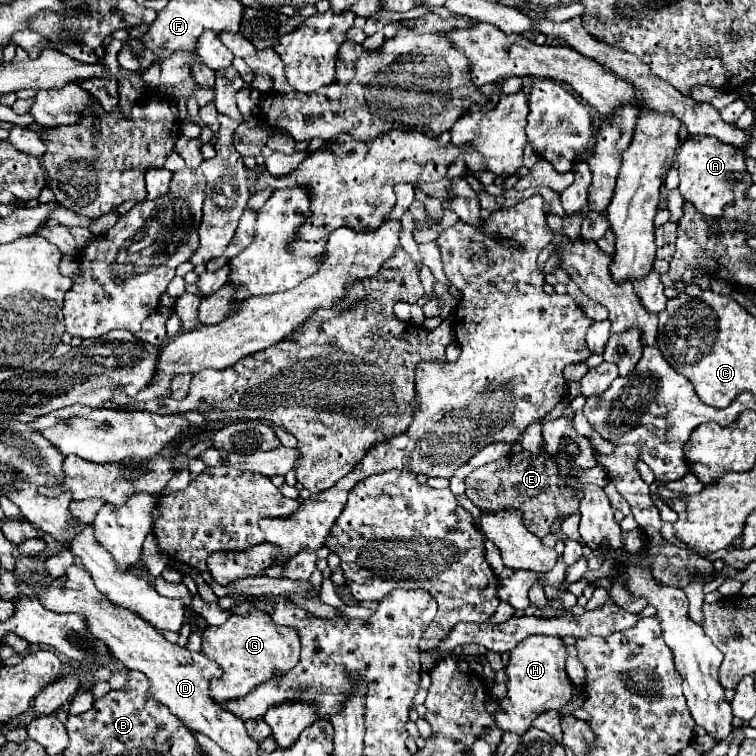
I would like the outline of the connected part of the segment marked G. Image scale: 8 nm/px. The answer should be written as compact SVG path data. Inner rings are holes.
M252 609L248 615L232 615L220 627L206 627L202 631L202 653L222 667L222 677L210 681L210 697L218 703L242 697L256 689L262 681L274 677L274 669L286 671L292 669L300 659L300 641L298 633L290 627L274 625L272 617L260 609Z

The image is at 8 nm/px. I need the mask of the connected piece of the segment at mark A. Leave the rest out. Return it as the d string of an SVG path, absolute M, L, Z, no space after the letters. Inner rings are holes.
M690 135L678 147L678 175L680 185L678 191L684 201L690 201L698 213L706 217L722 217L724 207L734 203L736 197L748 197L748 189L752 181L744 181L746 177L746 155L734 145L726 145L716 137L694 137Z

